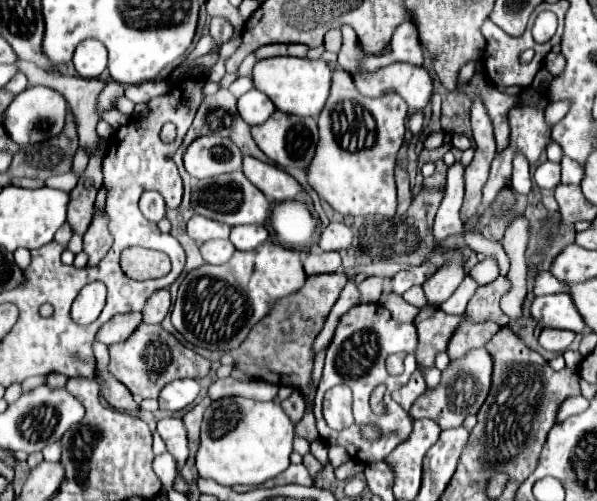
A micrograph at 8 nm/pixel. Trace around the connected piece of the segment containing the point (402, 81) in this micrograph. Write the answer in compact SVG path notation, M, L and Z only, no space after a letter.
M390 64L372 74L354 74L354 82L360 94L368 98L378 98L386 90L396 90L400 94L410 112L420 112L426 108L432 96L432 76L426 68L410 66L410 64Z

